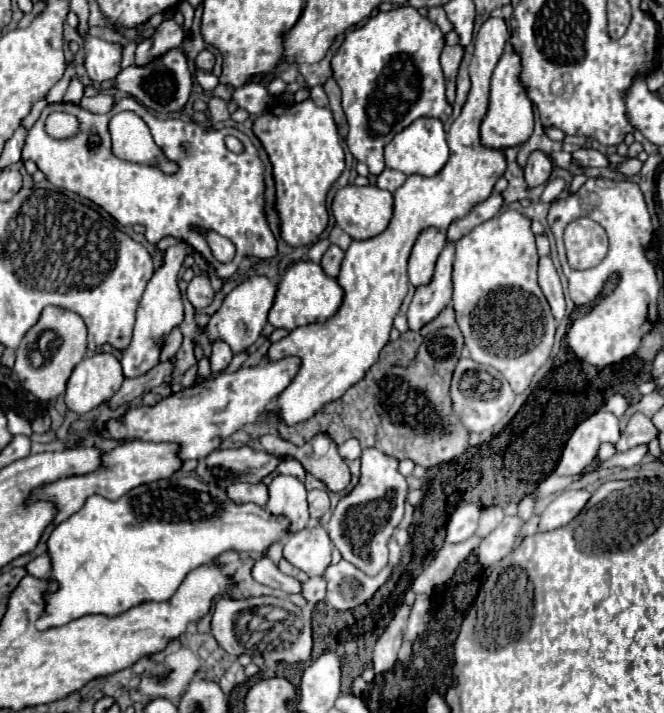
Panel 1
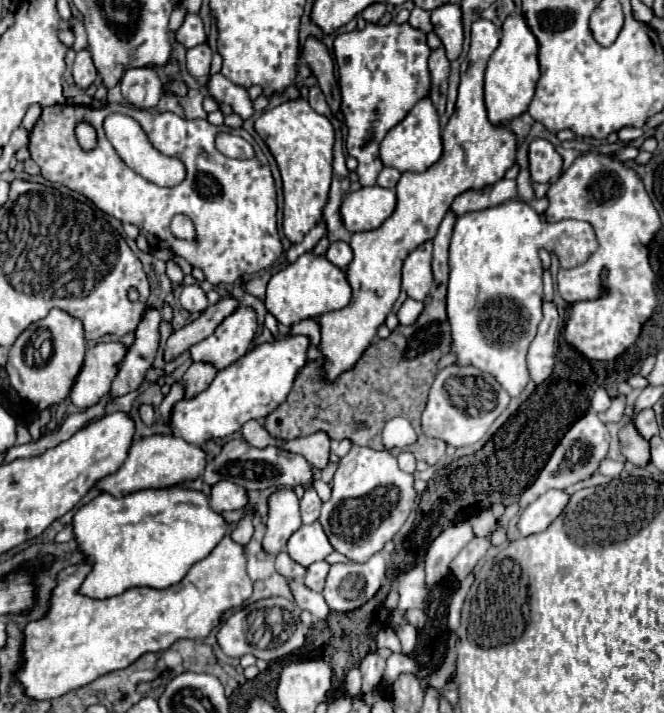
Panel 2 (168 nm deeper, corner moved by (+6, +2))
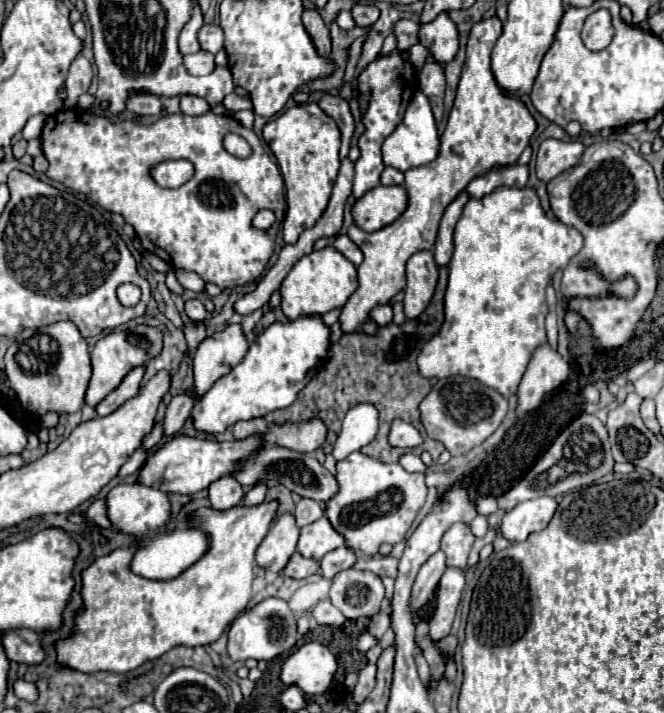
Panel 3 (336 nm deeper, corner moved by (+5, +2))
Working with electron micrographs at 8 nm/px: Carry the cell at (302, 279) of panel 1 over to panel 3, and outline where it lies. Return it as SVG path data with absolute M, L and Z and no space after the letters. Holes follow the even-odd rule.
M331 245L313 251L305 257L301 257L289 275L281 283L281 311L289 321L295 321L301 315L319 315L327 313L331 309L339 309L347 303L347 299L357 289L357 269L355 265L345 259L339 251L335 251Z

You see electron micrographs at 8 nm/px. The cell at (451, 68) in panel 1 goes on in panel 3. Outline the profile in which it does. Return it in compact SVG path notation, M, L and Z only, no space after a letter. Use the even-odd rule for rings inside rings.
M429 59L421 73L419 73L419 83L421 83L421 91L427 95L431 107L433 107L433 115L439 121L443 117L443 97L445 97L445 73L443 67Z

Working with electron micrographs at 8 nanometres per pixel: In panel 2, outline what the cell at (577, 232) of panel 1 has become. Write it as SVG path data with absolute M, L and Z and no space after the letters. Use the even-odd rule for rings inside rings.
M516 199L500 203L496 207L488 207L488 209L482 209L482 211L470 211L466 215L460 215L456 225L454 225L454 235L452 235L452 241L450 241L450 279L448 279L448 299L446 299L448 301L448 321L450 321L450 327L452 327L450 351L456 355L456 365L472 365L472 367L478 367L480 371L494 375L498 379L498 383L502 385L502 389L508 391L510 397L518 397L530 381L528 367L526 367L526 351L528 351L528 345L532 343L532 339L536 335L536 327L542 319L542 265L540 265L540 257L538 257L540 249L562 251L562 257L566 257L566 267L572 269L576 265L586 263L586 259L598 249L598 241L596 241L596 235L594 235L594 229L590 227L590 223L586 223L586 221L548 223L526 201L516 201Z

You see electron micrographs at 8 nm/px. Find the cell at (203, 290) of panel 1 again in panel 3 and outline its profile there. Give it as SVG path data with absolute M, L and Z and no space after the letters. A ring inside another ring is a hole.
M189 299L185 301L185 313L189 315L189 319L193 321L203 321L207 311L205 311L205 305L201 303L201 299Z

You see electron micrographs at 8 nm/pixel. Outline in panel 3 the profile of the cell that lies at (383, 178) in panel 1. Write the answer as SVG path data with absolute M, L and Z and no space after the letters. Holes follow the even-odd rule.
M385 167L381 173L381 185L403 185L403 173L395 167Z

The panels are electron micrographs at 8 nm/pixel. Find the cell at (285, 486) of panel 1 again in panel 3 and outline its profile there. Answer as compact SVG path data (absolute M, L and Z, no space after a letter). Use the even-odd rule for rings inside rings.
M283 513L261 541L257 549L257 565L279 573L287 565L287 559L295 553L297 539L299 527L293 513Z

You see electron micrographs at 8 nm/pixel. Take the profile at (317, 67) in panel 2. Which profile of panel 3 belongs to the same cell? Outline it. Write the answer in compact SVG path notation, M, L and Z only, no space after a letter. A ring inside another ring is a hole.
M305 11L303 13L303 25L313 39L313 45L321 57L327 57L331 53L331 35L329 29L325 27L323 19L319 17L317 11Z

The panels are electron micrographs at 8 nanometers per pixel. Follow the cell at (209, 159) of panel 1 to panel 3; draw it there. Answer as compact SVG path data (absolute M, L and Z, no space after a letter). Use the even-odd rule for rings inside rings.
M67 109L47 117L41 133L41 149L45 159L49 161L49 169L45 173L49 179L59 181L69 189L87 195L107 211L123 215L125 223L135 227L141 245L149 253L155 253L163 261L171 263L175 269L195 271L201 279L211 281L221 289L233 289L257 281L265 271L269 257L273 255L275 237L284 220L283 177L279 167L265 153L253 129L245 129L237 119L227 115L213 115L211 111L207 111L197 117L165 115L163 119L143 123L139 119L115 121L105 115L97 115L93 111ZM225 133L237 133L249 139L253 155L249 159L237 159L229 155L223 149ZM177 157L185 157L187 161L193 163L195 167L193 179L177 189L159 187L149 177L149 169L165 159L177 159ZM261 209L269 209L275 213L275 223L267 231L253 227L253 217Z

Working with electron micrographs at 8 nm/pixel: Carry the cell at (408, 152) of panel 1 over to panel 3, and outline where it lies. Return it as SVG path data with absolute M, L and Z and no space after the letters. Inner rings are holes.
M419 91L407 111L403 121L397 125L397 129L383 141L383 163L389 167L395 167L399 171L407 171L413 167L421 167L427 165L431 161L435 161L439 155L439 133L437 133L437 125L431 113L431 105L429 99Z

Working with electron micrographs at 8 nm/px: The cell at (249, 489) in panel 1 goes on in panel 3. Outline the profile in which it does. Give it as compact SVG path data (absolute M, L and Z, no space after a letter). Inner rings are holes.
M221 477L209 485L209 501L217 511L235 507L243 499L243 489L233 477Z

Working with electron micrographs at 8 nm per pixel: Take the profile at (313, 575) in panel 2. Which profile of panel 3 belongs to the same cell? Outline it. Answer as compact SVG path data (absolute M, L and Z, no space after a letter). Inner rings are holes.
M339 547L339 549L331 551L331 553L327 553L327 555L319 561L321 575L323 575L325 579L331 579L335 573L339 573L339 571L351 567L351 565L355 563L355 559L357 559L355 551L351 551L351 549L347 549L347 547Z

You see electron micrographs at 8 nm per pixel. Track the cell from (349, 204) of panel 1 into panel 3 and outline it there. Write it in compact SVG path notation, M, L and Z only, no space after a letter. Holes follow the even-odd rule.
M401 185L373 187L353 203L351 215L359 229L377 231L393 223L407 207L407 193Z

